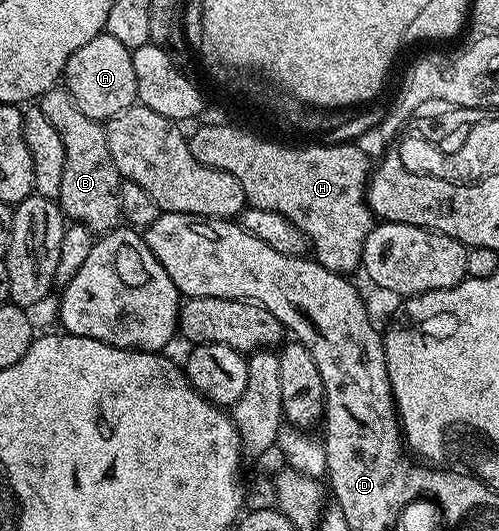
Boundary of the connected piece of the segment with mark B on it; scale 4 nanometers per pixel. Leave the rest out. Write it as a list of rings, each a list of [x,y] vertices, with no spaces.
[[[57,85],[40,96],[38,106],[46,113],[46,121],[58,129],[58,137],[62,137],[62,145],[66,149],[66,169],[62,172],[62,189],[60,190],[60,210],[69,220],[83,223],[93,233],[107,233],[117,226],[120,213],[120,184],[122,182],[118,169],[114,165],[114,157],[110,155],[110,145],[106,141],[105,124],[99,119],[86,117],[78,105],[70,97],[63,86]]]

